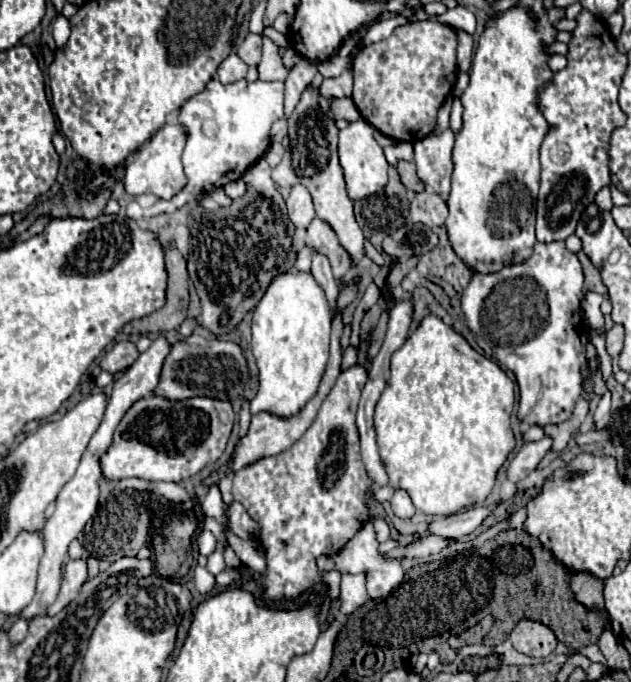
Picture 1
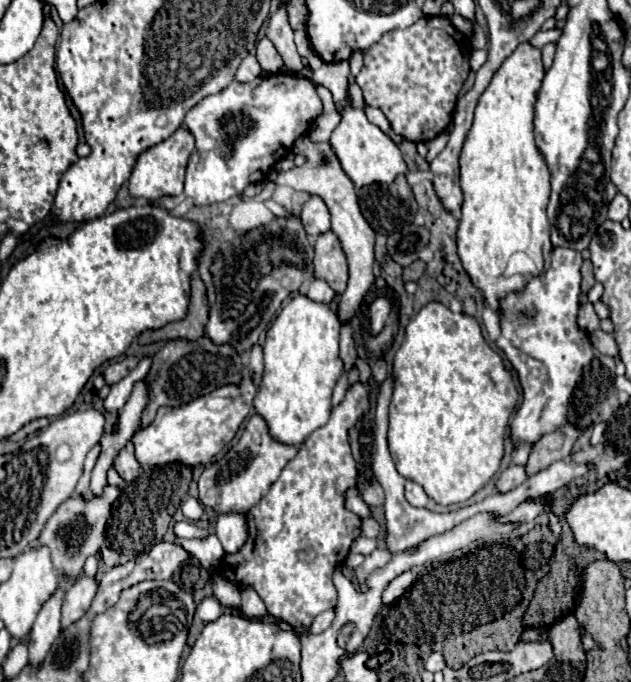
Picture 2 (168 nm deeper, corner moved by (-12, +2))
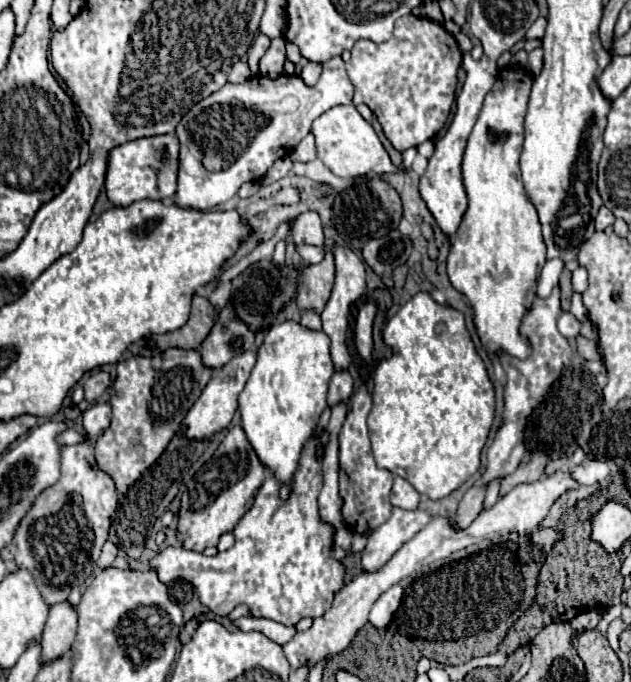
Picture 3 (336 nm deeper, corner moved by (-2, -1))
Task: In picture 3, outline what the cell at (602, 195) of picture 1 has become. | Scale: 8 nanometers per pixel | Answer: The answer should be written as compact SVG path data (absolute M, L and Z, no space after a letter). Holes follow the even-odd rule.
M602 207L602 209L598 211L598 217L596 217L596 231L604 231L604 229L608 229L612 223L614 223L612 211L606 211L606 207Z

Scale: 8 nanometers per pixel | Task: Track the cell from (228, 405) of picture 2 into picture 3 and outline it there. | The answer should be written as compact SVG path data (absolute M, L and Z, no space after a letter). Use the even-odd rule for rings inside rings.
M244 351L242 355L230 359L230 363L226 363L222 367L220 375L210 379L210 383L204 387L200 399L192 405L192 409L188 411L188 415L184 419L188 439L212 439L218 431L222 431L232 421L232 417L238 409L238 395L248 381L254 363L256 363L256 351Z

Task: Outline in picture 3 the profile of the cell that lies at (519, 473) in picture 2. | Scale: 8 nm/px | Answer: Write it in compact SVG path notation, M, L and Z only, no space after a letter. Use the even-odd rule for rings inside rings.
M472 485L464 493L464 497L462 497L462 501L460 501L458 509L456 509L456 515L452 519L456 529L468 529L470 523L478 517L478 513L482 511L484 493L486 493L486 487L484 485Z

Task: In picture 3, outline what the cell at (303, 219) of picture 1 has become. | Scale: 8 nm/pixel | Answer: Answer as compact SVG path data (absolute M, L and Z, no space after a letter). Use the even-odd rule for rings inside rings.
M314 211L302 213L292 227L292 239L296 245L316 245L322 247L324 245L324 235L322 235L322 221Z

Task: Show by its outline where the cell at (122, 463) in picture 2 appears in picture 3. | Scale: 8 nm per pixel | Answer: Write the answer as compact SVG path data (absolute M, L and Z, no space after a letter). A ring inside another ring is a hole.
M168 349L158 357L130 357L118 363L118 373L112 383L112 425L96 443L96 461L114 481L120 493L126 493L132 483L164 453L172 437L182 427L182 421L202 389L212 377L212 369L204 367L198 351Z

